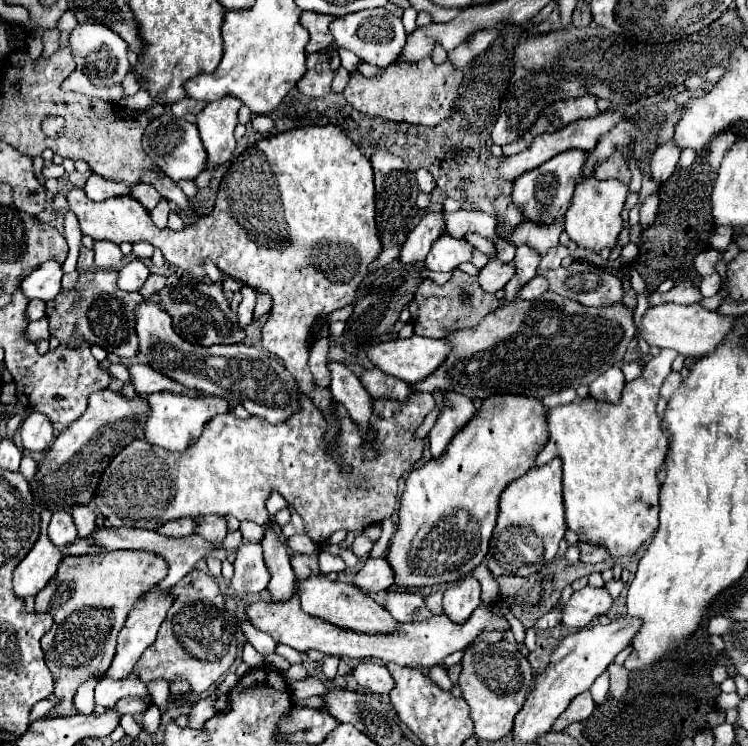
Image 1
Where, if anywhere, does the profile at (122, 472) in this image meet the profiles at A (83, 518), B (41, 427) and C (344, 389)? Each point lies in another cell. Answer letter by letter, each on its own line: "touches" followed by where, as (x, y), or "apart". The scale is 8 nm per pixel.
A: touches (94, 508)
B: apart
C: touches (352, 419)

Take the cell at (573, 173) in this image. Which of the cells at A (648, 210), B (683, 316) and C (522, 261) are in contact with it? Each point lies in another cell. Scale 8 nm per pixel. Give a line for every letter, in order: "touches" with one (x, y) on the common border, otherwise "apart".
A: apart
B: apart
C: apart

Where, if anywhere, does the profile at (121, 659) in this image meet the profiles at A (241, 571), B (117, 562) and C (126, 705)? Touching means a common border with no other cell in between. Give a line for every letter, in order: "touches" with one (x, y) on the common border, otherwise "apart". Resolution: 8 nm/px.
A: apart
B: touches (124, 625)
C: apart

